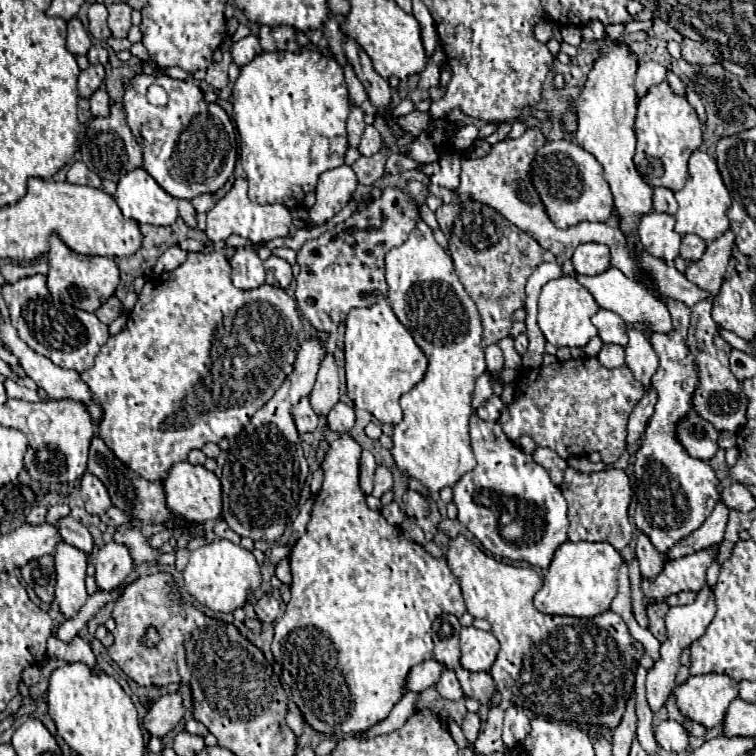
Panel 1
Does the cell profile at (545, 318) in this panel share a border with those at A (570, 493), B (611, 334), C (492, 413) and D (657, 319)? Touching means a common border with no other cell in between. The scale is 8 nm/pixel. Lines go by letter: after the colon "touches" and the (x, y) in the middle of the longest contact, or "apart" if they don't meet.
A: apart
B: touches (593, 323)
C: apart
D: touches (586, 289)

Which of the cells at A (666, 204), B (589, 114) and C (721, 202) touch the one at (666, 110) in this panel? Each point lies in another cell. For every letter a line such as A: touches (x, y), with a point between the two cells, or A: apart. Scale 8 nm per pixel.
A: touches (665, 187)
B: touches (634, 149)
C: touches (688, 170)

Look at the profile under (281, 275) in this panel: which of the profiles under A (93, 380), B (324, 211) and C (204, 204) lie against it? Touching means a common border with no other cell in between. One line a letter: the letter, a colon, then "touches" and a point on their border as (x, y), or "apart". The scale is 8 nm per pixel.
A: touches (275, 287)
B: apart
C: apart

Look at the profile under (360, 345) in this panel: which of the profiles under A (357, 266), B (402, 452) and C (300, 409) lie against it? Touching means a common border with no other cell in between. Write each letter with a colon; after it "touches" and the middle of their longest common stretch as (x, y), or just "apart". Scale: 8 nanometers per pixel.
A: touches (363, 306)
B: touches (419, 347)
C: apart

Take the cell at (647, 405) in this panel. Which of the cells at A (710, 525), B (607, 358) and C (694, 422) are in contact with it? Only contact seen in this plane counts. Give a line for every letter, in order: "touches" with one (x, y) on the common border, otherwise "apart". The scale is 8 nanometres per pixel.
A: apart
B: apart
C: apart

